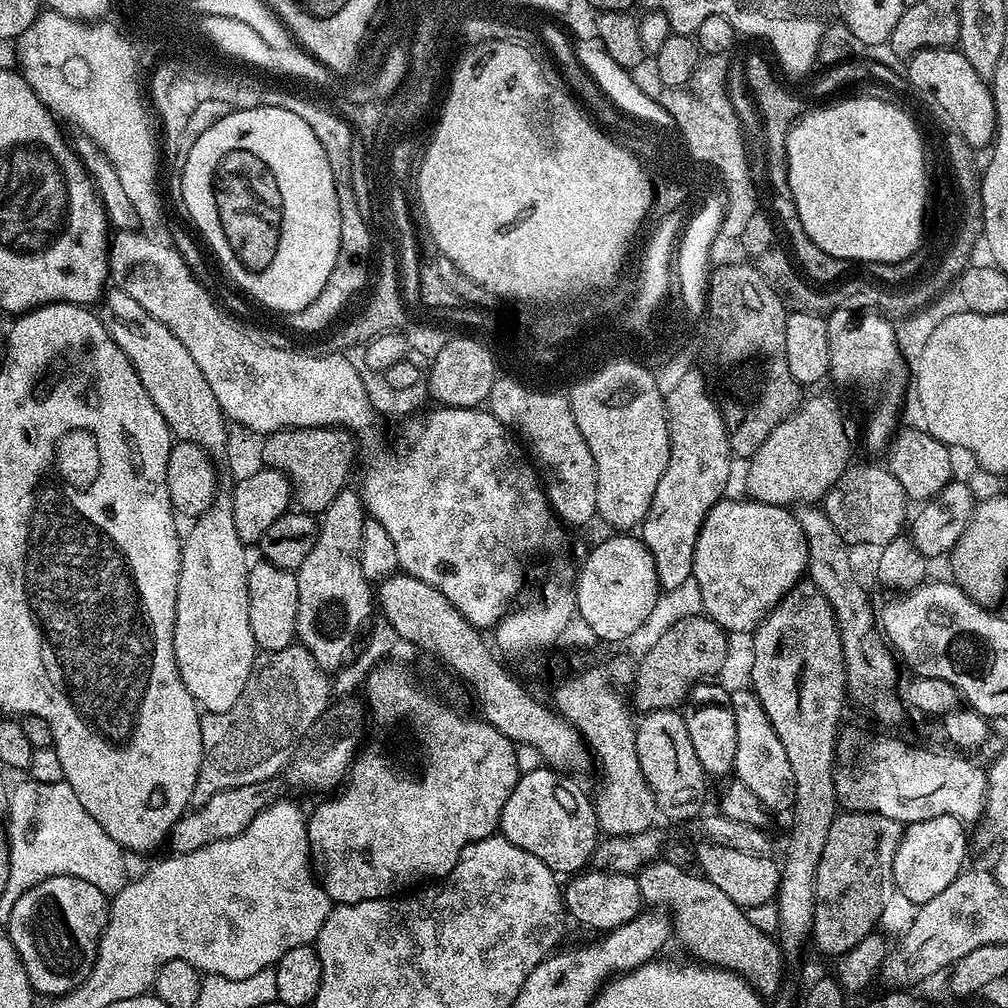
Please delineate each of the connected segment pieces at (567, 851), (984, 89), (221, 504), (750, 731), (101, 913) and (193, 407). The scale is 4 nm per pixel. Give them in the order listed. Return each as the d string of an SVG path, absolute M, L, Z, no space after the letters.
M545 766L523 773L506 806L502 806L499 831L514 846L534 854L557 874L579 874L589 867L598 843L598 825L593 801L571 780L571 775Z
M955 47L924 48L907 57L906 77L909 85L929 96L944 111L955 131L973 149L987 149L996 138L996 107L989 81L980 75Z
M221 471L216 496L208 509L191 521L192 529L183 533L180 545L180 577L174 610L174 658L186 690L190 690L197 705L205 713L225 712L230 710L230 706L234 706L234 702L238 702L252 669L256 666L258 655L254 630L250 630L248 609L249 549L242 538L238 538L238 530L234 526L233 487L233 473Z
M744 686L731 693L734 710L734 727L738 733L738 754L734 754L734 776L741 780L752 793L760 799L761 805L773 813L791 809L794 802L794 770L790 770L790 758L786 758L786 749L778 742L766 710L758 702L751 687Z
M55 876L38 882L8 915L8 937L16 947L33 993L47 998L65 996L86 982L98 954L100 935L108 921L109 897L98 886L73 876Z
M112 286L105 291L98 304L98 315L102 326L106 326L106 334L110 334L110 338L118 342L122 354L130 358L138 374L138 382L146 386L146 394L150 394L154 406L158 406L158 410L166 418L173 437L177 441L185 440L206 450L217 465L226 465L230 424L224 415L222 406L218 406L218 398L214 398L214 390L210 390L210 382L206 382L202 370L198 370L198 362L190 358L190 350L186 350L186 346L182 346L182 342L178 342L178 338L174 338L174 334L170 334L170 330L162 326L158 318L154 318L154 314L142 310L142 306L138 306L138 302L134 302L134 298L130 298L130 294L126 294L126 290L121 288Z

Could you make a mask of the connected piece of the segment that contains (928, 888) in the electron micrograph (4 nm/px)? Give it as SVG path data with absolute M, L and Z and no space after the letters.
M953 816L926 818L926 822L907 825L900 833L898 850L894 850L892 873L895 895L909 900L912 906L919 906L942 894L942 890L946 890L946 886L965 871L968 840L970 844L969 829Z

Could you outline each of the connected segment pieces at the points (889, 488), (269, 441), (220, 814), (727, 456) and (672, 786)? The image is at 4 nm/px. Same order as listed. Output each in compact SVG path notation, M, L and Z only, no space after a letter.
M853 463L841 474L838 482L834 482L834 486L830 486L830 490L825 494L822 501L822 510L826 514L826 518L830 518L834 530L838 530L838 534L844 539L845 544L849 546L869 544L873 550L883 548L894 537L901 535L910 516L908 507L910 507L909 498L902 490L898 478L894 478L894 474L888 471L887 467L880 465L879 468L876 464Z
M279 428L263 437L263 467L281 472L289 480L299 511L322 514L349 483L348 475L356 460L356 440L346 428Z
M263 780L261 784L222 790L218 794L214 794L214 798L210 798L205 804L195 805L183 816L180 816L178 822L174 822L170 833L171 851L176 854L193 852L202 846L210 846L219 840L237 836L249 825L253 817L264 808L265 804L272 802L277 795L274 785L275 783L272 780Z
M700 370L679 373L672 389L667 389L664 409L670 434L670 462L666 462L666 470L662 470L662 478L658 478L658 490L654 490L650 510L644 515L644 523L638 528L640 539L654 560L657 582L665 593L672 592L692 580L694 546L700 527L710 509L725 499L727 492L724 491L728 488L728 475L731 474L734 463L733 454L728 449L728 434L724 417L721 415L721 405L712 397L708 380L702 373L704 372Z
M674 708L643 713L636 725L636 745L638 766L642 766L642 774L646 774L646 782L654 794L657 809L672 820L695 817L695 804L704 792L706 774L702 770L702 762L698 762L694 755L694 745L690 742L683 715Z

